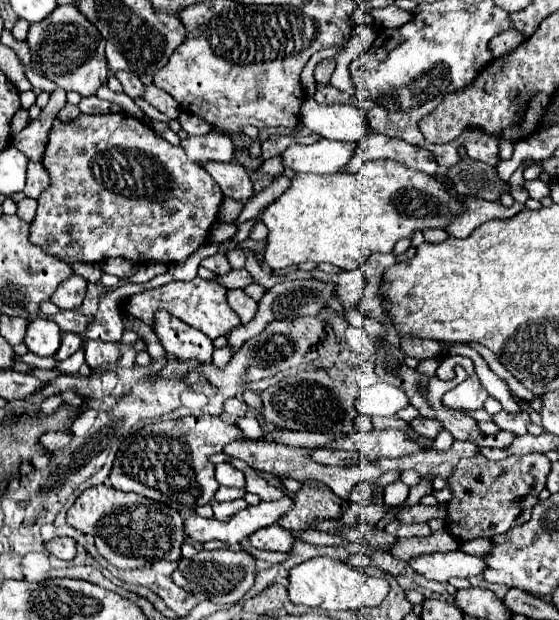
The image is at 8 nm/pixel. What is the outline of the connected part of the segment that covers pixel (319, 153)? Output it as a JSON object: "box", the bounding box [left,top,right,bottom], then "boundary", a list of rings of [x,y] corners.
{"box":[282,138,356,174],"boundary":[[[320,138],[310,146],[294,144],[286,152],[282,152],[284,166],[294,172],[308,174],[338,174],[354,156],[356,142],[336,142],[328,138]]]}

